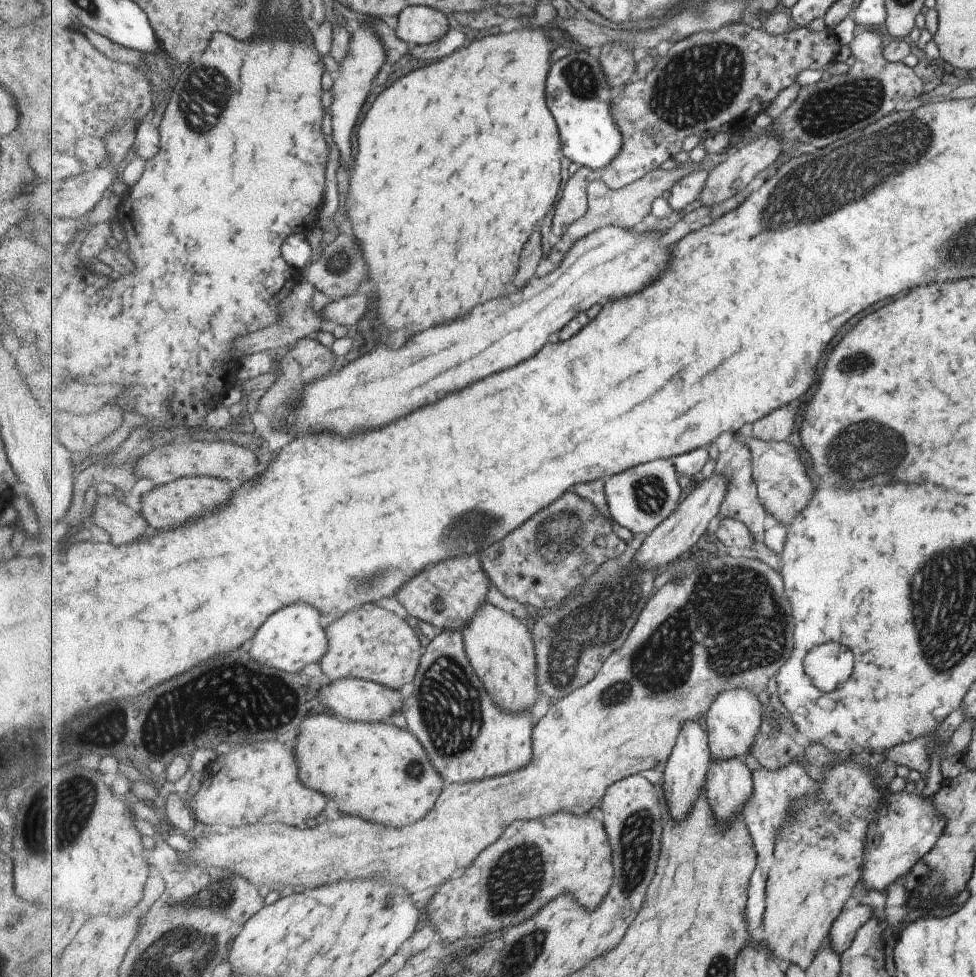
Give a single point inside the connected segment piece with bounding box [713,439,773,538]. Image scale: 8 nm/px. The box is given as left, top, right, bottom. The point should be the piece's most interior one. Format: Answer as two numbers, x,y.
743,502

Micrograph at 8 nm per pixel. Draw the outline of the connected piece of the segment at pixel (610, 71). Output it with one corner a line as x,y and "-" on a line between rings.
609,44
609,46
601,49
598,57
603,64
603,70
607,74
611,88
625,86
632,80
638,61
633,56
634,52
631,48
625,48
619,44
617,46

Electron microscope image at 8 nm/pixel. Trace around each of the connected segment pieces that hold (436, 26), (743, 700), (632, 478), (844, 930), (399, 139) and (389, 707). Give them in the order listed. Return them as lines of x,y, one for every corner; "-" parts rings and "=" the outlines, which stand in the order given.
408,6
397,20
397,34
415,47
439,42
452,27
450,16
425,6
=
737,688
731,692
721,692
713,706
707,713
707,729
711,747
711,760
729,760
729,758
745,758
747,753
752,754
753,746
757,742
757,736
766,725
762,724
764,704
753,690
749,688
=
671,459
640,464
605,481
612,519
619,526
629,528
634,536
644,538
679,508
679,500
684,496
683,488
679,484
679,472
=
852,902
841,910
840,916
832,923
832,928
829,929
826,938
837,956
846,952
855,932
859,930
861,924
865,924
871,918
871,914
869,906
855,905
=
521,26
513,32
495,34
487,38
477,38
469,46
457,50
455,54
443,58
437,64
423,66
407,74
405,78
397,80
397,86
387,87
379,93
366,112
361,126
357,130
357,166
350,172
349,190
351,196
347,214
351,216
351,230
353,236
359,240
363,250
365,262
369,266
369,281
373,282
375,292
375,314
383,318
391,330
401,330
407,324
413,324
413,332
423,332
431,326
441,322
453,320
469,310
479,302
487,304
491,300
503,298
509,286
516,281
517,271
521,266
522,253
541,222
545,220
547,212
555,206
559,190
561,190
561,150
563,150
562,132
547,106
547,78
551,70
551,56
553,56
553,40
549,32
541,26
=
343,678
337,682
330,682
319,690
319,698
337,715
359,722
387,722
395,713
403,715
406,701
401,700
399,692
389,686
360,678

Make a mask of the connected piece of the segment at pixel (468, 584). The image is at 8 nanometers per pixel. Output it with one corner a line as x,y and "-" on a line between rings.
471,554
471,556
451,558
423,570
401,588
396,598
408,615
440,628
441,632
462,631
473,622
479,608
487,604
487,592
491,584
492,581
486,574
479,555

